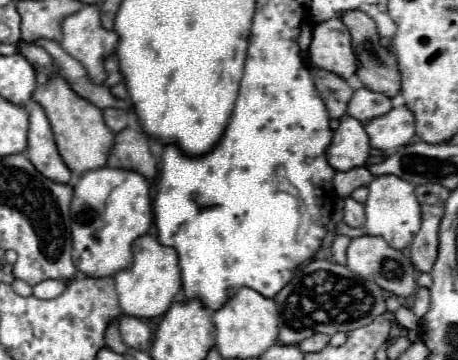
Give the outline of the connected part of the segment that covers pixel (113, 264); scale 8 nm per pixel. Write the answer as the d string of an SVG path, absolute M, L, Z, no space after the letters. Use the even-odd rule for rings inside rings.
M101 167L77 179L71 203L73 263L87 277L109 277L133 265L131 245L151 227L153 211L149 183L143 175L125 169Z

